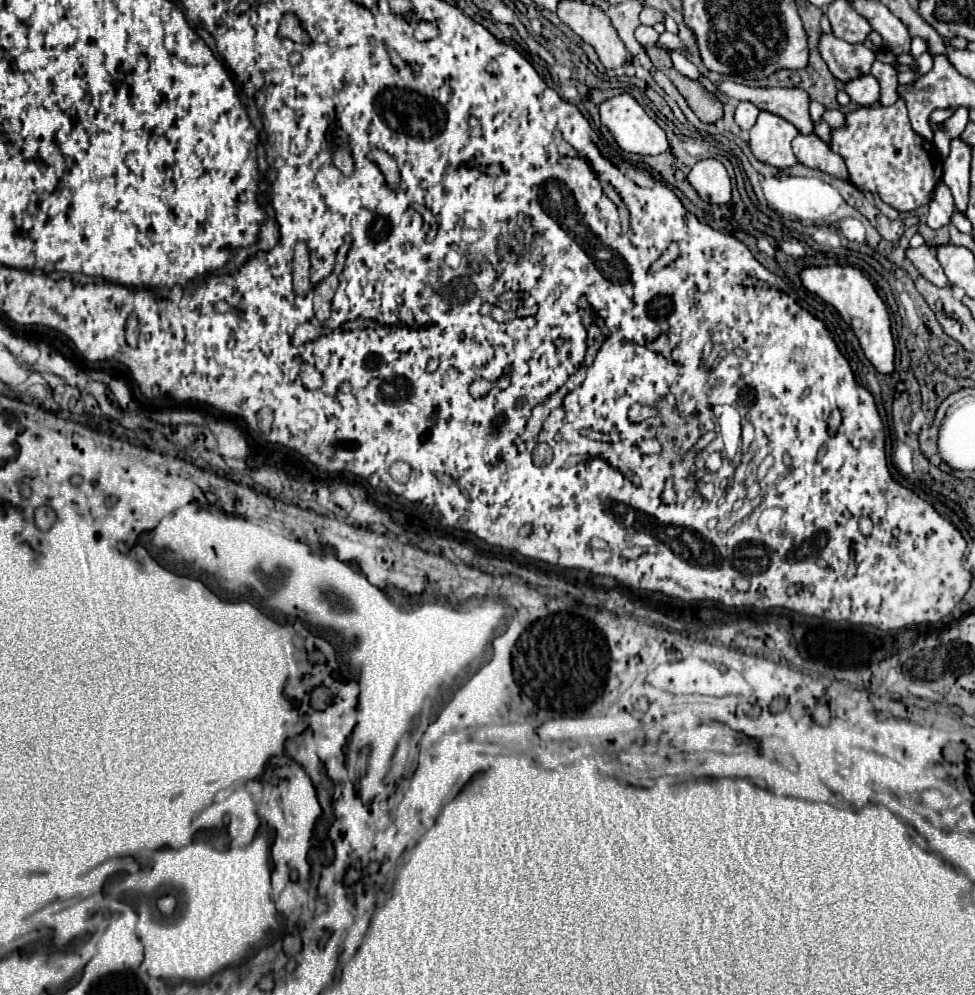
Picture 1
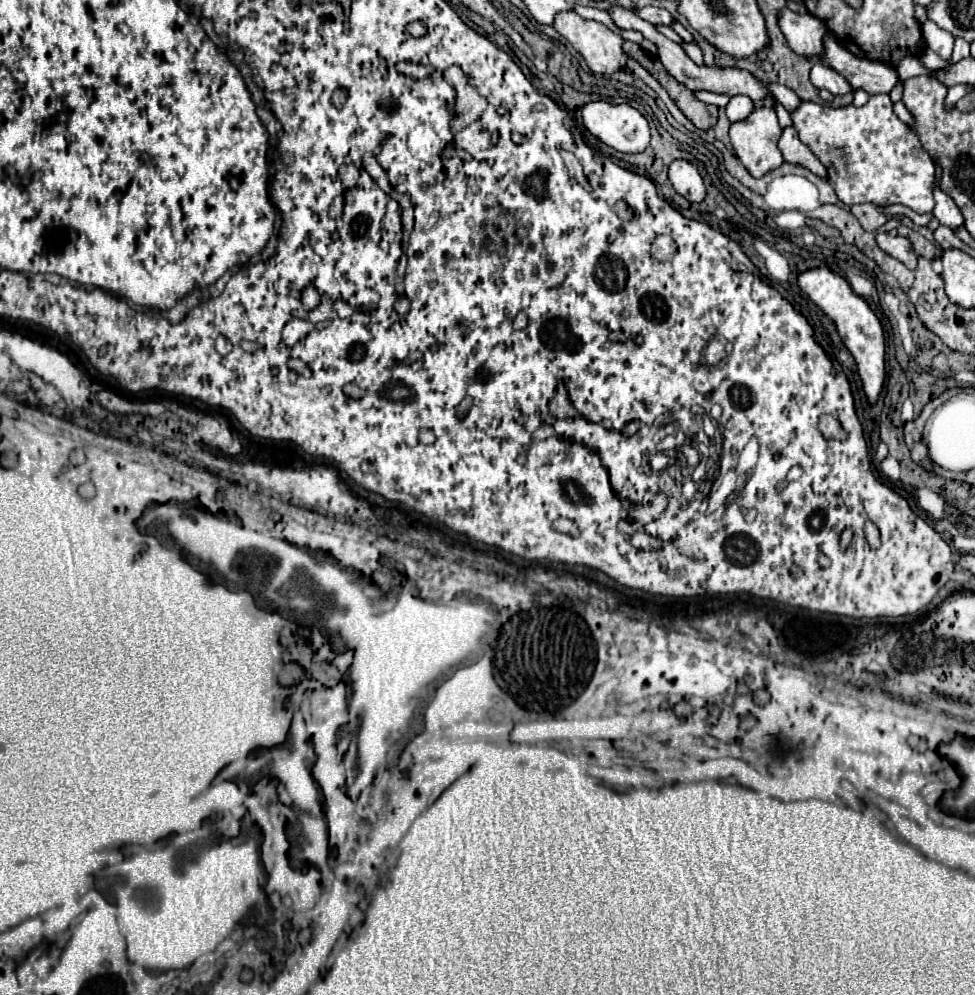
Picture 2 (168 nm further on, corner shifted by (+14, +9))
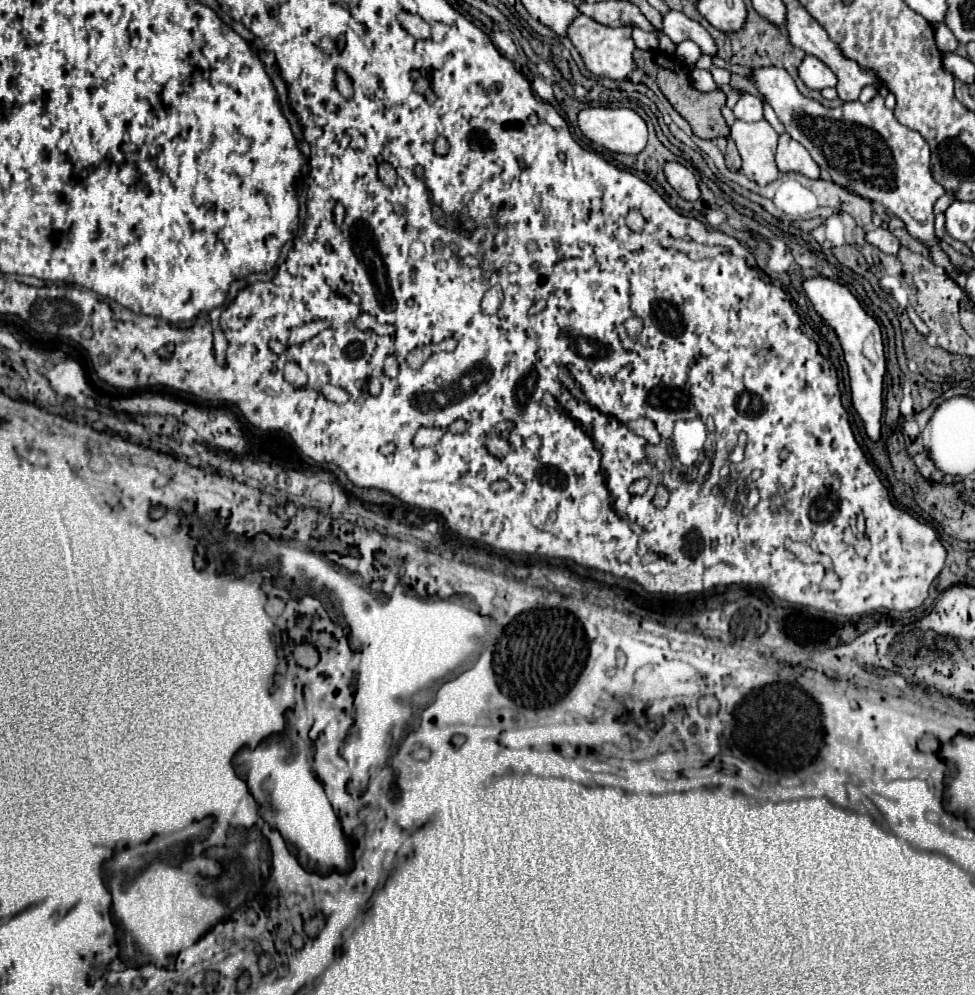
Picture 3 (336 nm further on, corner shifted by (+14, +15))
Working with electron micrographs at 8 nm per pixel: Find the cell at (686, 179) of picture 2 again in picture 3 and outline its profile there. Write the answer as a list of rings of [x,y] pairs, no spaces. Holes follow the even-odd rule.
[[[666,162],[664,176],[680,198],[684,198],[684,200],[698,200],[700,198],[698,182],[686,166],[682,166],[678,162]]]

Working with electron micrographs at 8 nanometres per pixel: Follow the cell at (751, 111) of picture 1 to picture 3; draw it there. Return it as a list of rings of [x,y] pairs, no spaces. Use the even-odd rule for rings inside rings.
[[[744,94],[738,104],[734,106],[734,116],[738,120],[744,122],[758,122],[762,120],[762,98],[760,96],[752,96],[752,94]]]

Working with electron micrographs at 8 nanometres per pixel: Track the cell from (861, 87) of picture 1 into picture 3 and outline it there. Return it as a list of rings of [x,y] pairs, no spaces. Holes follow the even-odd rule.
[[[804,56],[798,68],[798,76],[810,90],[824,90],[836,84],[834,72],[822,60],[816,60],[816,56]]]

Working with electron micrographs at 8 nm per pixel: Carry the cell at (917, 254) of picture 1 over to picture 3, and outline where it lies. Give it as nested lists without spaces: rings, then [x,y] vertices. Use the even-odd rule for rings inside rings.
[[[874,228],[874,230],[866,232],[866,242],[876,246],[878,250],[882,250],[884,254],[896,254],[900,250],[898,238],[884,228]]]

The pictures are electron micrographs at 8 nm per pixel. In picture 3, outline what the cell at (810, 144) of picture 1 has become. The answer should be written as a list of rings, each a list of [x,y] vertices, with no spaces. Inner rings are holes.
[[[780,134],[780,142],[776,150],[776,166],[782,174],[796,172],[812,180],[820,176],[818,164],[812,160],[810,152],[800,142],[792,140],[788,134]]]

